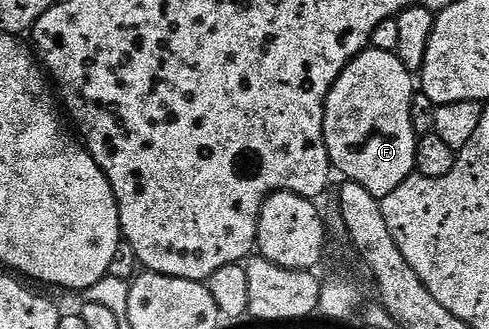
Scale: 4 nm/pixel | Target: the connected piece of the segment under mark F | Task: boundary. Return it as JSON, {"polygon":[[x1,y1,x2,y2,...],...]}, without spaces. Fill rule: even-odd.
{"polygon":[[371,47,354,57,340,73,326,99,324,142,333,171,343,172,346,180,360,182,360,186,364,186,368,194,379,198,392,194,396,186,415,175,414,159,418,145,418,136,412,126,412,98,415,91,415,77,395,53]]}

